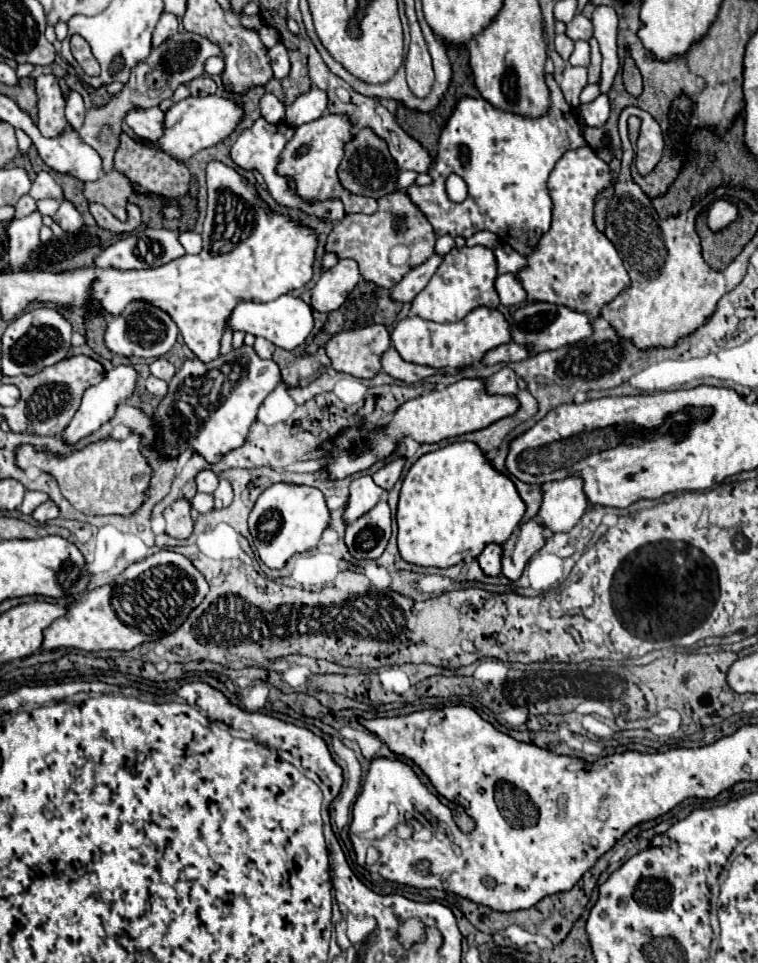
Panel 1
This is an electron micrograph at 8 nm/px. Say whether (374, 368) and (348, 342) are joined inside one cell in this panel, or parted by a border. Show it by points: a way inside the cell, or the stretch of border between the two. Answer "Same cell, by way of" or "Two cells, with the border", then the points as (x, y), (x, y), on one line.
Same cell, by way of (365, 352)

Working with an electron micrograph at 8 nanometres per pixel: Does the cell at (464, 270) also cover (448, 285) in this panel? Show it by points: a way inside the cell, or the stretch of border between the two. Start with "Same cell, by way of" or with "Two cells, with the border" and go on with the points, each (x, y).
Same cell, by way of (462, 288)

